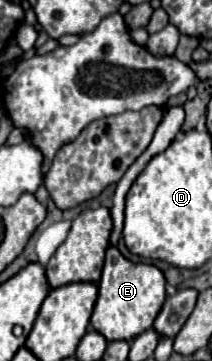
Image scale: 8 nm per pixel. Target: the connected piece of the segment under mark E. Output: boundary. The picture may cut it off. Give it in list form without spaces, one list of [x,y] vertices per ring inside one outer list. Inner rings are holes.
[[[109,246],[97,290],[99,294],[91,316],[93,330],[103,334],[107,342],[129,342],[153,326],[153,320],[165,302],[165,276],[151,264],[133,264],[115,246]]]

